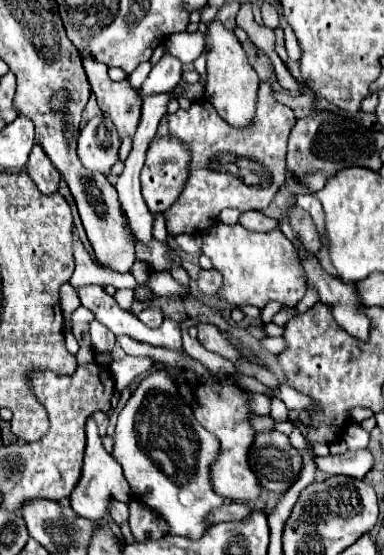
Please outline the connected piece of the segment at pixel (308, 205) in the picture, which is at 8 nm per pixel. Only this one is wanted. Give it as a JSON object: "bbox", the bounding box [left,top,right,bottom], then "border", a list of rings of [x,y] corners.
{"bbox":[298,193,324,245],"border":[[[306,193],[306,195],[300,195],[298,197],[298,207],[306,209],[312,215],[312,219],[318,225],[320,239],[322,239],[322,245],[324,245],[324,211],[322,211],[322,203],[312,193]]]}

